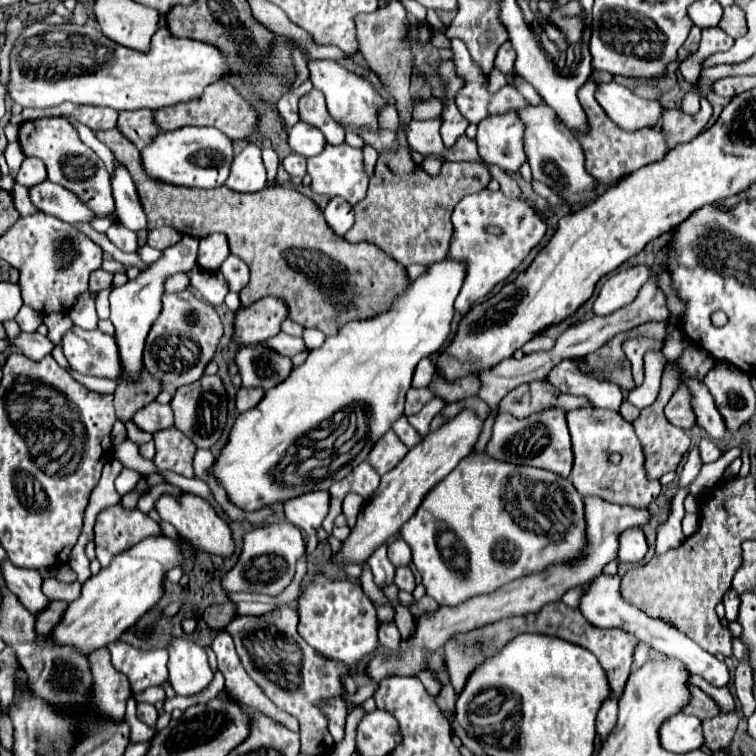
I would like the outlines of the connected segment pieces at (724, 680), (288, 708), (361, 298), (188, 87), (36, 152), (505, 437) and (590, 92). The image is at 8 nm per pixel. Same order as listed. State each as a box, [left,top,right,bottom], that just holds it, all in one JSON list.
[[580,575,730,687],[224,607,348,755],[94,129,410,335],[6,23,228,111],[18,117,114,217],[486,407,572,477],[578,81,668,187]]

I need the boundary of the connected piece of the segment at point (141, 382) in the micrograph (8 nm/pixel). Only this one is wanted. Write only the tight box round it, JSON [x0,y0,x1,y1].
[114,373,160,423]

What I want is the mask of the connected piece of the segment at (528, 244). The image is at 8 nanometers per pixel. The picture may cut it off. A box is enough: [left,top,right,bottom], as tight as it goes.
[450,191,546,315]

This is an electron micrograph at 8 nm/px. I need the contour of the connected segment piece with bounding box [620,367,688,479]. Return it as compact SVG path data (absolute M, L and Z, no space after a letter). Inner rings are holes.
M670 367L670 369L666 369L664 371L664 379L662 379L662 387L660 387L660 393L658 393L658 399L650 405L650 407L646 407L646 409L642 409L642 413L634 407L634 405L630 405L628 401L624 401L622 403L622 407L620 407L620 415L626 419L626 421L634 421L638 415L638 419L634 421L634 429L636 429L636 435L640 437L640 441L642 441L642 447L644 447L644 453L646 453L646 471L648 471L648 477L660 477L660 471L674 471L674 469L678 469L678 465L680 465L680 461L682 461L682 457L686 455L686 451L688 451L688 435L682 431L682 429L678 429L678 427L674 427L666 417L664 417L664 405L668 403L668 399L672 397L672 393L676 391L676 373L674 373L674 369Z

